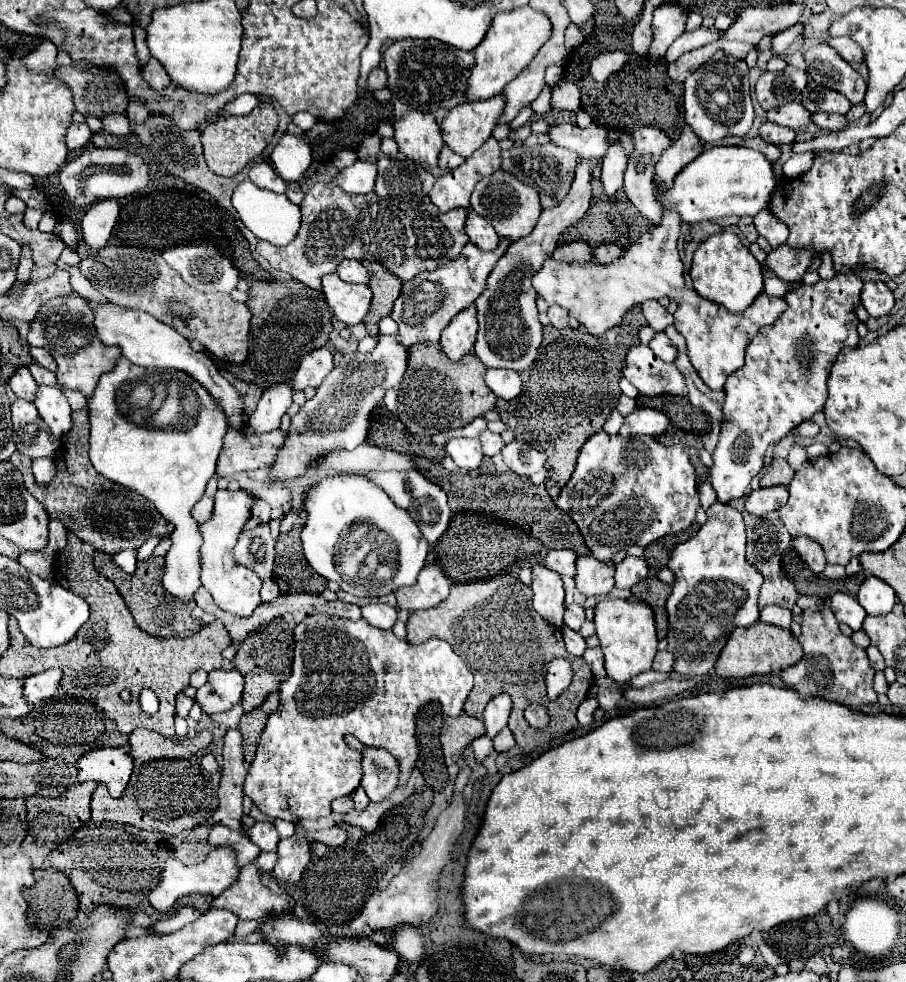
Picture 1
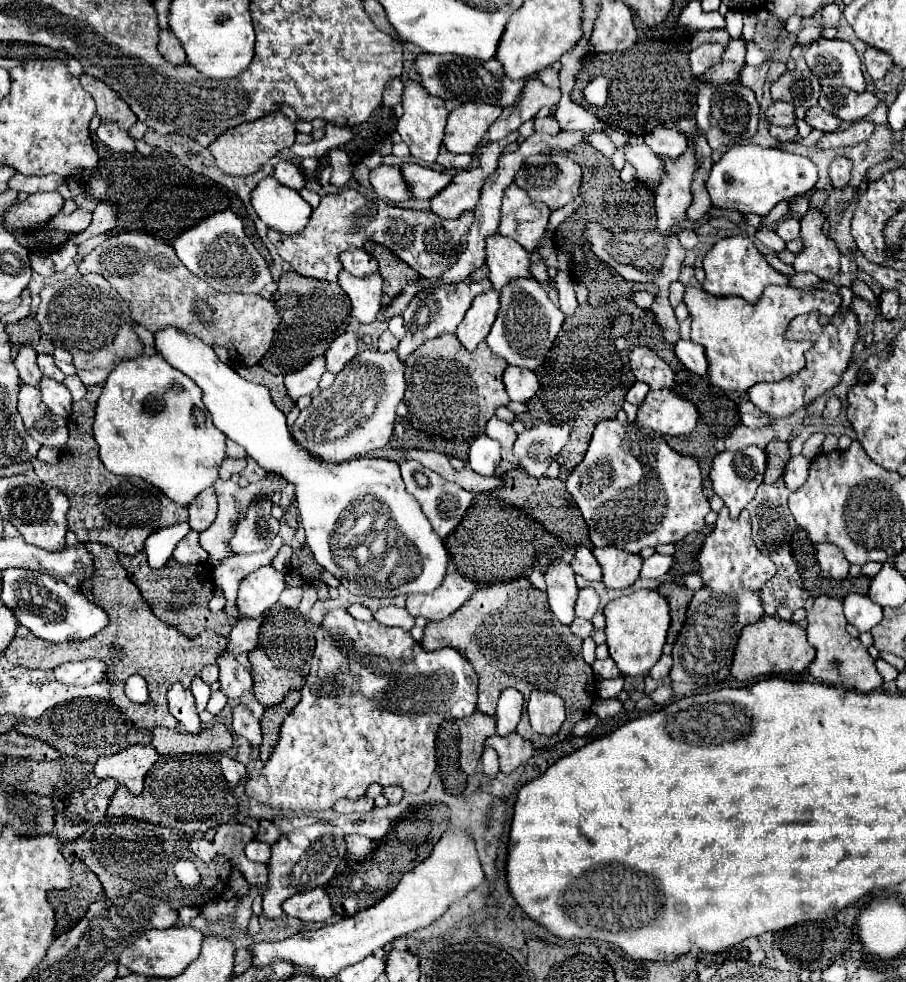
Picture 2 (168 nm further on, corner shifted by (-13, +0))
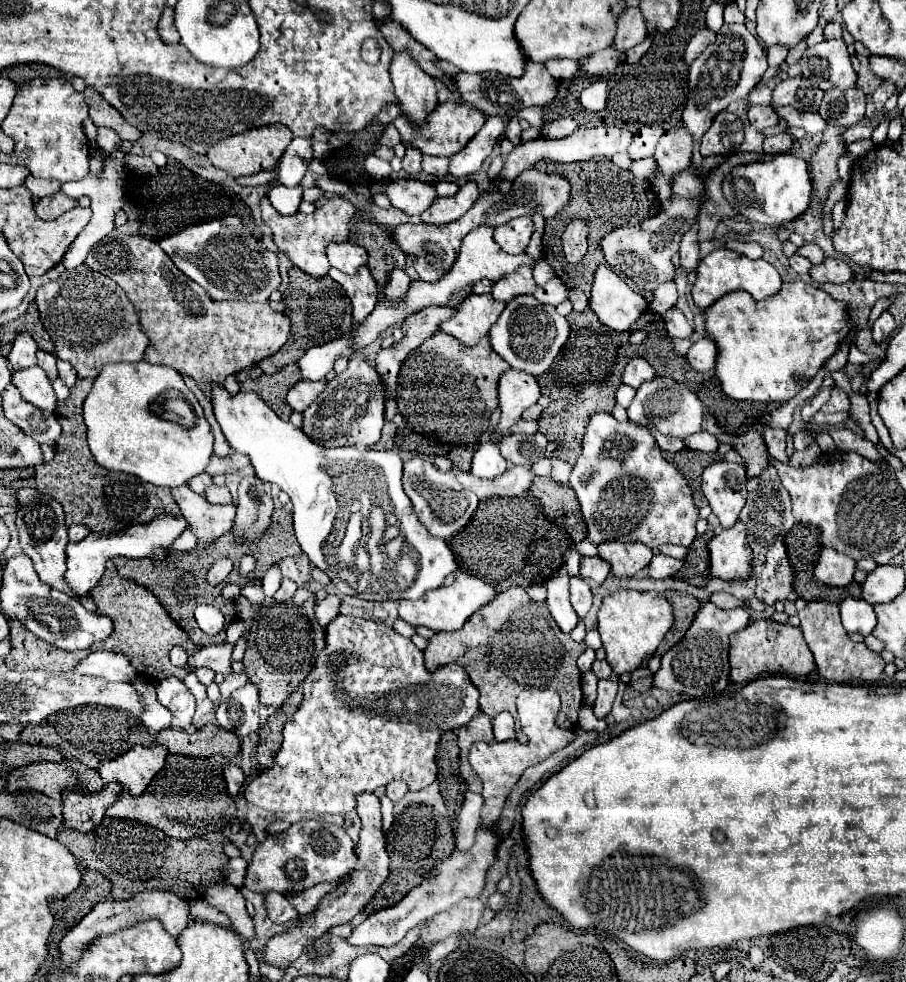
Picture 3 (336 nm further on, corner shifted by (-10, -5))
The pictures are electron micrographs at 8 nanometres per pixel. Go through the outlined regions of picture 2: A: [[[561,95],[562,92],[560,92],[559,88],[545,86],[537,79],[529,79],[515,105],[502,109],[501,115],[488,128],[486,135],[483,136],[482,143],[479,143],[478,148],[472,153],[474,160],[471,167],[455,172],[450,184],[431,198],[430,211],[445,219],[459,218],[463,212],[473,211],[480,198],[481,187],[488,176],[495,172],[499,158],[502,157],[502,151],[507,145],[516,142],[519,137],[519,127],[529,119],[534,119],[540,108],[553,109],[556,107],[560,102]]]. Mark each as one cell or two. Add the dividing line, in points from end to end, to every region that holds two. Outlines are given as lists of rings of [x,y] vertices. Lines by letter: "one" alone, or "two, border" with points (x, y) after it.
A: two, border (517, 130), (511, 131), (505, 137), (494, 142), (485, 144), (474, 159)

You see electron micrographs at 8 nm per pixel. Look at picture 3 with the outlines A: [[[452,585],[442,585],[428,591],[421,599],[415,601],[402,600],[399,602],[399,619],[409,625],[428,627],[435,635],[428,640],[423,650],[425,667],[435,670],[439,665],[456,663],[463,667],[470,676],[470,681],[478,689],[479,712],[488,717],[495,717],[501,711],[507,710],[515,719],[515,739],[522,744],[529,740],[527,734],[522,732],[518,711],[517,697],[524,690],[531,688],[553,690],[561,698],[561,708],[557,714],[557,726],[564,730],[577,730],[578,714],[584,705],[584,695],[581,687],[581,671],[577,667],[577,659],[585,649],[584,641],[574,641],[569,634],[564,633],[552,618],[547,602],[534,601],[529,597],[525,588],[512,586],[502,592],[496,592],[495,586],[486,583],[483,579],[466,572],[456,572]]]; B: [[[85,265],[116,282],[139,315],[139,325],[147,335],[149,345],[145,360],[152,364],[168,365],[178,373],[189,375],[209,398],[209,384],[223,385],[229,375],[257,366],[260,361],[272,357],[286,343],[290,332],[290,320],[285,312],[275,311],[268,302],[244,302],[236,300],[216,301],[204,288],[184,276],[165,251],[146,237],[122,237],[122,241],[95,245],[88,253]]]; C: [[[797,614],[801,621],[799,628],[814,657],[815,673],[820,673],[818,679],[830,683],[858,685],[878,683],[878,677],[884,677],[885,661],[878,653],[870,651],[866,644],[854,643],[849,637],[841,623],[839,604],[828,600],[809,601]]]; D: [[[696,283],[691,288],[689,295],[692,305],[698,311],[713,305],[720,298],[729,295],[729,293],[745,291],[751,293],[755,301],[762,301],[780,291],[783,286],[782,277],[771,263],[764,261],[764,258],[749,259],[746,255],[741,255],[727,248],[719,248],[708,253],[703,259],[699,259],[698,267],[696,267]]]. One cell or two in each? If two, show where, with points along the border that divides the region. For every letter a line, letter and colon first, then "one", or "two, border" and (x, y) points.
A: two, border (497, 593), (482, 604), (461, 627), (454, 630), (438, 630), (435, 632)
B: one
C: one
D: one

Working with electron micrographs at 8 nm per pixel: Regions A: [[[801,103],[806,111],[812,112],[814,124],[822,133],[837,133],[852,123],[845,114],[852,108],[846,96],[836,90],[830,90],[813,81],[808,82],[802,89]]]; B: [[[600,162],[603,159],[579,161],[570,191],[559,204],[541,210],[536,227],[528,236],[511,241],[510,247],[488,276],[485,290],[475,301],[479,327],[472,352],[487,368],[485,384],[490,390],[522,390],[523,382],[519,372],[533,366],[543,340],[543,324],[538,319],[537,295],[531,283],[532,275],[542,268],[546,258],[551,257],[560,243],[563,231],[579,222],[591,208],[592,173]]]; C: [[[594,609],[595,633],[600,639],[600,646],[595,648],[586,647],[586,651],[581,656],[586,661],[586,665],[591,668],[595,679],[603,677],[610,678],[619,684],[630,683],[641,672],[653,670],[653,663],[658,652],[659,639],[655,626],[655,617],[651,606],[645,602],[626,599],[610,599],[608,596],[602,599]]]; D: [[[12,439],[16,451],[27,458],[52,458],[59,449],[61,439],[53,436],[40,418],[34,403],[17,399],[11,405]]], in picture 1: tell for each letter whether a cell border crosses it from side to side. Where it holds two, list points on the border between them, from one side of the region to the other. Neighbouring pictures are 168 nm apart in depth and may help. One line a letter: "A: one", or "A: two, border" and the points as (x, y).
A: two, border (813, 113), (836, 112), (844, 115)
B: two, border (487, 369), (507, 368), (518, 372)
C: two, border (600, 646), (603, 660), (605, 674)
D: one

